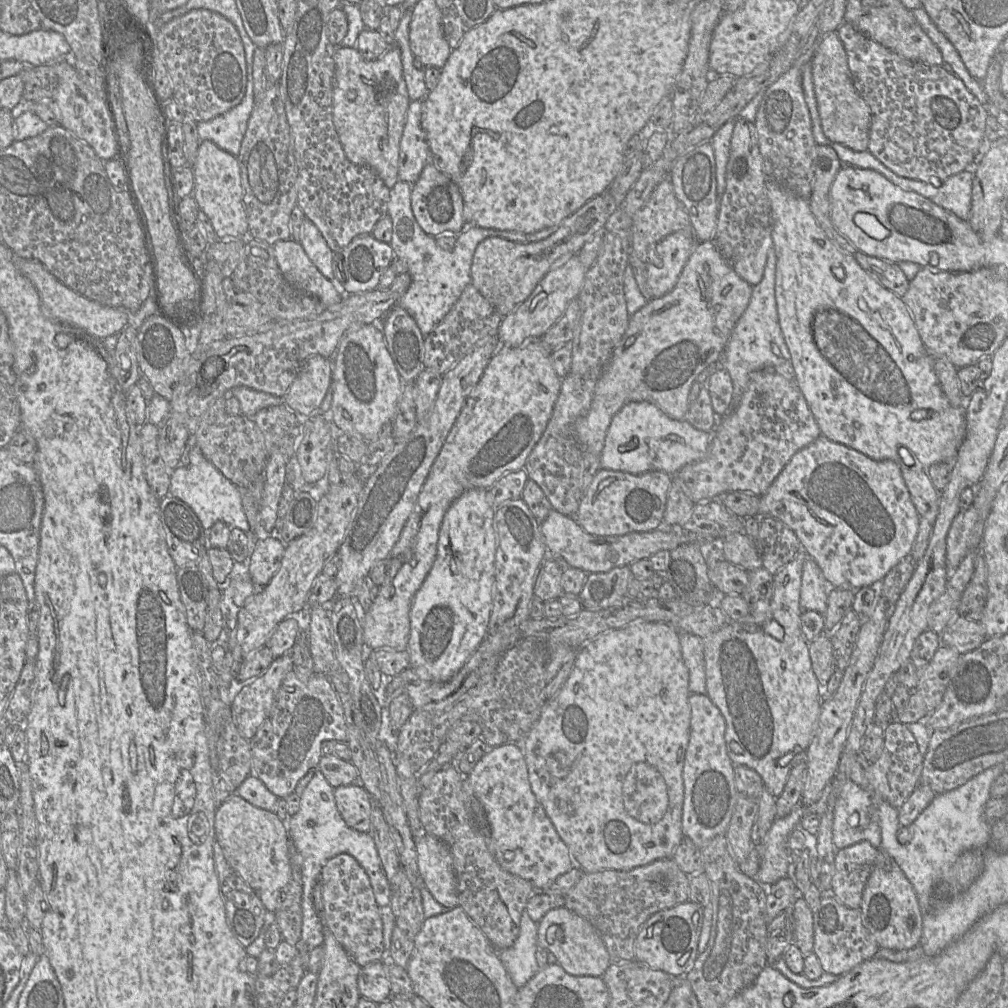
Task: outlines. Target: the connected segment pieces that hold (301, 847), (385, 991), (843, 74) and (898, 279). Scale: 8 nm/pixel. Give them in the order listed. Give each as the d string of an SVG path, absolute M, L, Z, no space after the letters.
M320 770L305 787L300 796L300 808L286 821L288 837L302 856L302 931L300 946L315 948L322 946L324 941L324 921L313 904L313 888L320 881L320 873L325 863L332 857L347 853L354 857L366 871L379 907L390 905L391 884L384 874L381 860L371 834L356 831L345 823L340 815L335 799L334 788L328 783Z
M375 961L362 967L357 982L360 995L376 1004L392 997L385 961Z
M836 32L826 34L815 51L810 62L812 78L817 100L818 112L822 130L831 143L839 143L854 151L867 151L871 126L871 111L869 105L855 89L848 66L847 53Z
M857 251L856 261L886 289L903 297L909 288L909 282L899 265L895 262L879 259Z

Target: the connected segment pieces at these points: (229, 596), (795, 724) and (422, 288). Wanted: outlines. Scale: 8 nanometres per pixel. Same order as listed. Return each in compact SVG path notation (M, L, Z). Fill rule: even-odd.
M234 562L234 567L230 573L230 576L227 579L227 582L225 584L219 584L219 585L225 586L223 590L223 597L225 599L225 602L228 602L228 604L233 609L241 608L244 605L246 599L251 595L253 595L259 589L252 583L252 581L248 576L247 563Z
M801 549L799 552L797 552L797 554L793 558L793 560L791 560L789 563L787 563L783 568L781 568L774 575L774 591L773 591L772 598L770 599L770 601L759 602L757 604L757 609L755 610L755 613L751 613L751 606L750 606L750 613L746 617L741 618L740 620L737 620L737 621L729 621L726 625L724 625L722 628L720 628L716 632L703 638L703 640L704 640L705 672L706 672L706 687L707 687L706 694L709 696L711 701L717 706L717 708L720 710L723 717L725 718L725 721L726 721L725 741L727 744L728 755L734 765L746 765L746 766L752 768L753 770L755 770L761 776L763 783L764 783L764 787L776 798L779 797L781 795L781 793L783 792L791 769L794 768L794 766L796 766L799 762L805 760L805 755L806 755L808 747L812 741L812 738L814 736L814 733L815 733L815 730L817 727L817 723L818 723L818 718L820 715L821 706L823 703L822 687L819 684L819 681L818 681L818 679L813 671L813 668L812 668L812 662L811 662L810 652L809 652L809 644L810 643L804 638L802 631L801 631L801 627L800 627L800 615L801 615L802 611L804 611L800 605L800 593L801 593L801 586L802 586L802 570L803 570L803 564L804 564L805 560L807 559L807 557L808 557L808 555L806 554L806 552L803 549ZM792 751L794 752L795 757L793 759L791 759L791 761L789 762L789 764L787 766L780 766L778 764L778 760L780 758L783 758L786 754L788 754Z
M398 180L390 190L387 214L392 221L390 246L393 254L407 265L411 284L400 298L398 305L404 308L416 321L422 335L426 337L447 315L459 299L464 288L471 283L471 264L478 244L489 237L501 237L515 243L528 242L526 234L464 224L464 230L456 236L451 251L441 249L435 238L426 234L419 226L411 207L412 184Z

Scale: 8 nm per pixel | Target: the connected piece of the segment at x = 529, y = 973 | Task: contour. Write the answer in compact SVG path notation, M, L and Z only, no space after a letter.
M523 910L517 939L498 956L517 988L523 987L540 969L536 960L538 924Z

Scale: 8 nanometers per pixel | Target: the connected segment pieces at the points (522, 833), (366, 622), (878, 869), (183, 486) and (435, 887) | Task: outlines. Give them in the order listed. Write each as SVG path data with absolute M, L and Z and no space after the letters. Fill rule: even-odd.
M521 744L493 747L467 778L474 795L485 808L492 831L493 853L504 870L530 881L539 891L576 866L568 847L532 791Z
M538 339L524 342L520 346L500 344L490 359L451 428L429 471L415 507L391 550L390 570L385 582L380 586L371 607L362 613L363 638L367 650L408 650L412 600L435 561L440 526L451 504L468 490L489 490L506 473L524 468L530 452L546 428L561 389L562 379L553 369L551 353L544 348L541 339Z
M881 849L879 859L865 884L860 912L864 927L880 948L909 950L919 945L922 915L917 895L896 861Z
M198 446L191 448L189 461L187 466L176 467L172 471L169 495L186 503L206 531L221 521L230 528L249 532L250 526L242 507L242 491L203 456Z
M423 833L416 840L416 850L419 872L431 895L446 909L458 906L457 880L449 847Z

